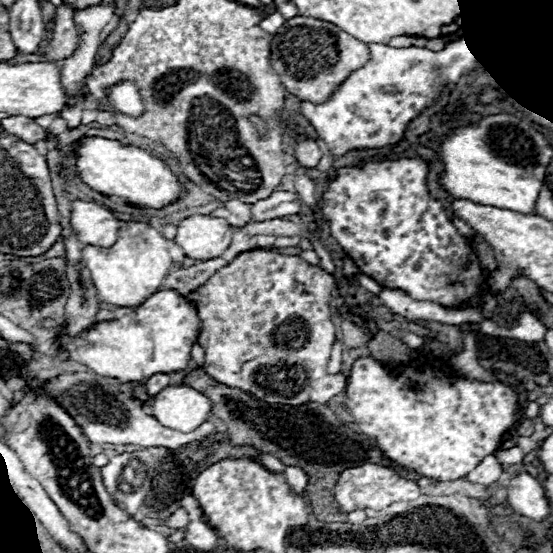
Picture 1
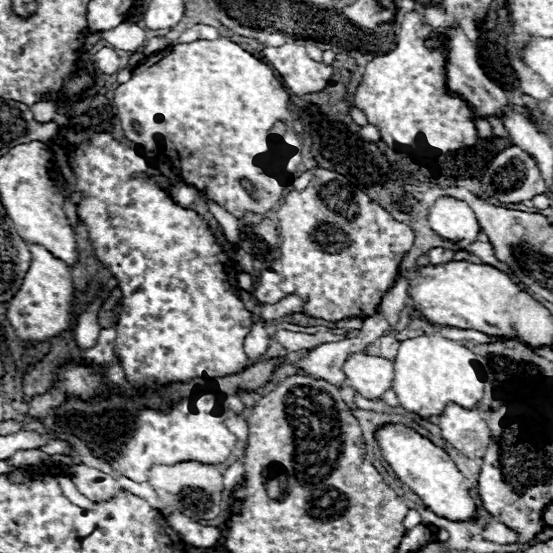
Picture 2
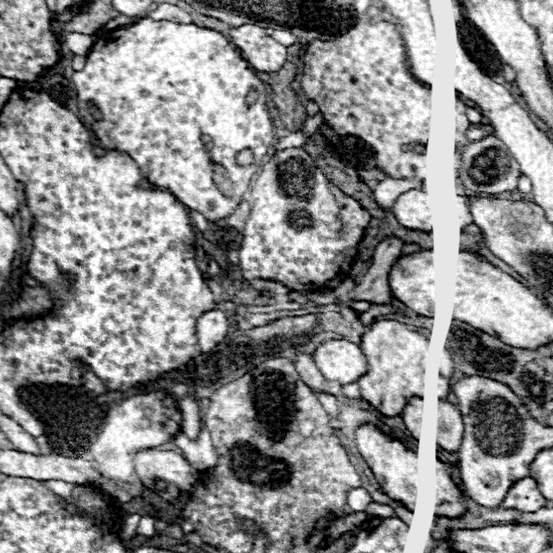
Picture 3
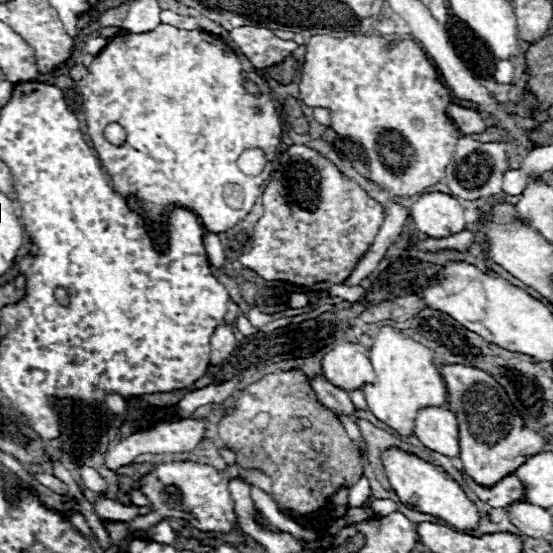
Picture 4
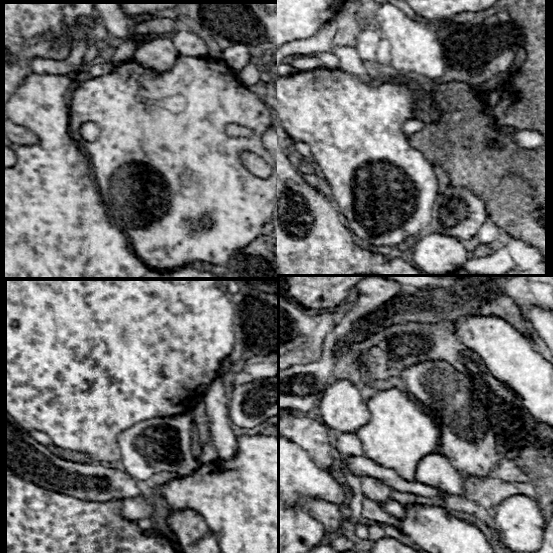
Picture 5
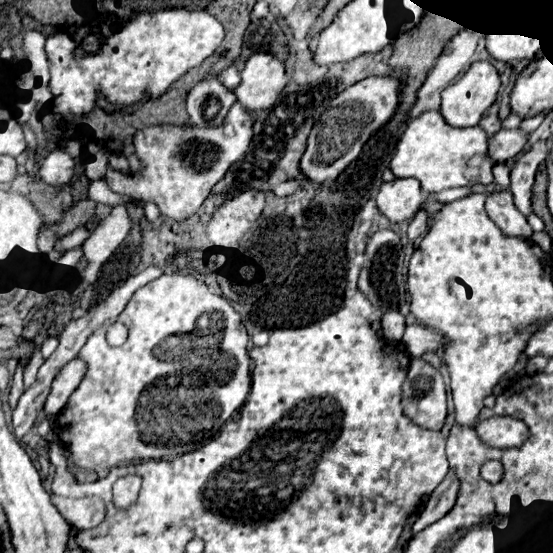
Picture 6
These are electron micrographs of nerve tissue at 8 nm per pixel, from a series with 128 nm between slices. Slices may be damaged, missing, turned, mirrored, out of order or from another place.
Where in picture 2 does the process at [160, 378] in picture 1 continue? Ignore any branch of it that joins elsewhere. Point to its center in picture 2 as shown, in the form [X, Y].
[437, 255]

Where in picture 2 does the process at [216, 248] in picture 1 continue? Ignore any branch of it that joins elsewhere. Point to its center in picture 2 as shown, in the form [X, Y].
[370, 375]

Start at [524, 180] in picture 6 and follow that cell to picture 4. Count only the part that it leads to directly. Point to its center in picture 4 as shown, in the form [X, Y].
[501, 549]

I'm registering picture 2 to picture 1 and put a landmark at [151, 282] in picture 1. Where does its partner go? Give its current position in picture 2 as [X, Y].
[426, 340]

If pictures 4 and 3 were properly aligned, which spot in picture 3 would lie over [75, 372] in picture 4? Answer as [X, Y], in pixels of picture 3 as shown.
[64, 371]

